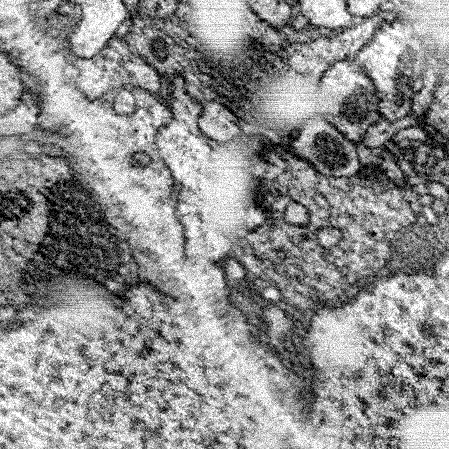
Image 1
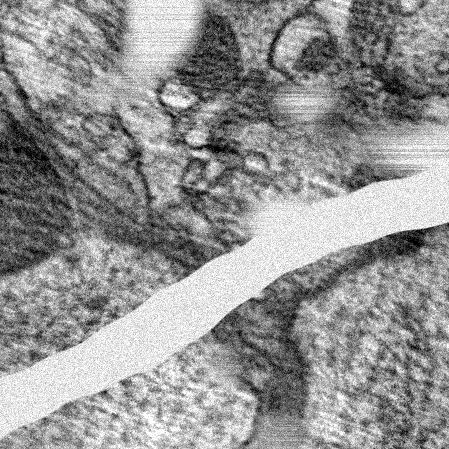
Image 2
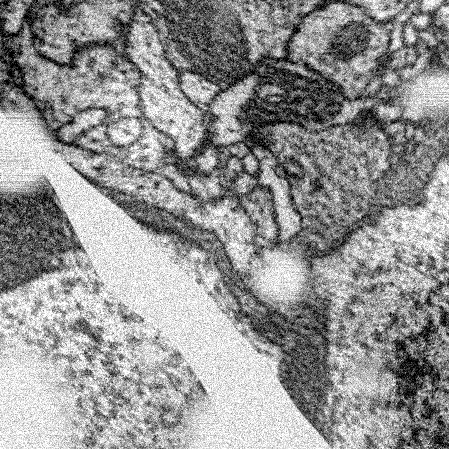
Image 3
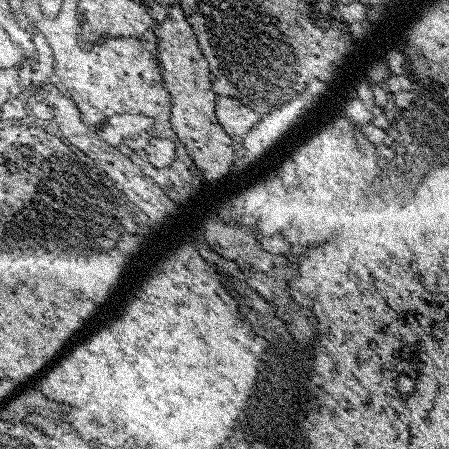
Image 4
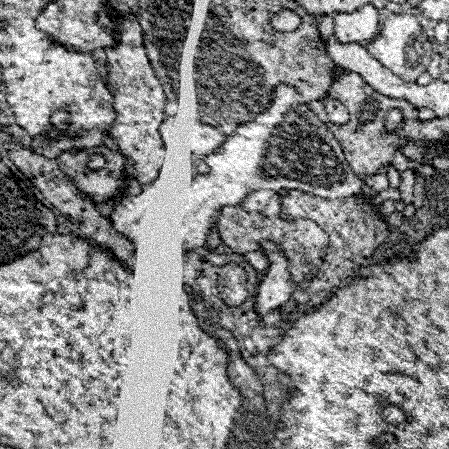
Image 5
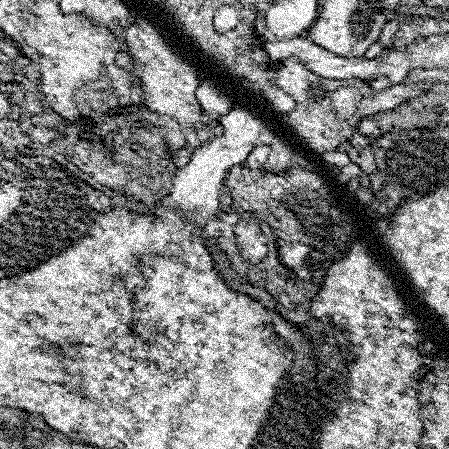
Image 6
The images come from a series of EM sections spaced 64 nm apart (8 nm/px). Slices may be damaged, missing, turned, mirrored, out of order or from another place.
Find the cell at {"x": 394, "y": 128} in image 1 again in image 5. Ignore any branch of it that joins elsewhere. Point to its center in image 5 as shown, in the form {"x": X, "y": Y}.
{"x": 415, "y": 150}

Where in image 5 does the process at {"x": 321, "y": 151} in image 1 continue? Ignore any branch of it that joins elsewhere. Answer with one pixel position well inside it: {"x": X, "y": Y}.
{"x": 292, "y": 149}

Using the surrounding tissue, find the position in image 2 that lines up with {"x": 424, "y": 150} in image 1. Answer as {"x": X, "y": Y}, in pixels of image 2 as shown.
{"x": 380, "y": 96}

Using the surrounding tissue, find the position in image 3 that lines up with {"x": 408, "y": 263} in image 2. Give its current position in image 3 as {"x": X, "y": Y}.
{"x": 422, "y": 221}

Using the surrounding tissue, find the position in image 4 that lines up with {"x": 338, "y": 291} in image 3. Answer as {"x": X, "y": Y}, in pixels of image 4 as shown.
{"x": 327, "y": 291}

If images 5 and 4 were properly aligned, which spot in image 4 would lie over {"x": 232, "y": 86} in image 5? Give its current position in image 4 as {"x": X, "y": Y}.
{"x": 266, "y": 66}

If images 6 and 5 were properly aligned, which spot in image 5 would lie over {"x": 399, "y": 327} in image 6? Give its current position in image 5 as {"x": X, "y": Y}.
{"x": 362, "y": 389}

